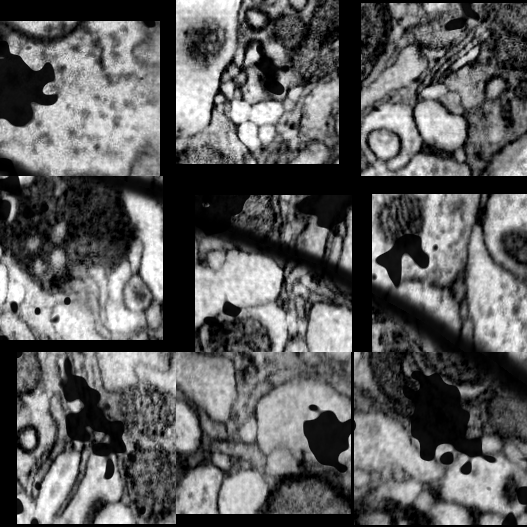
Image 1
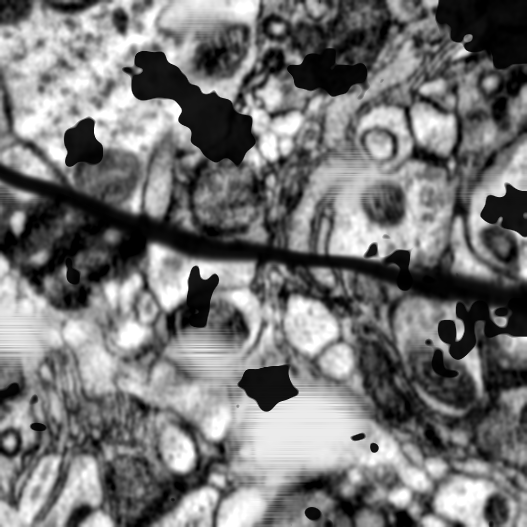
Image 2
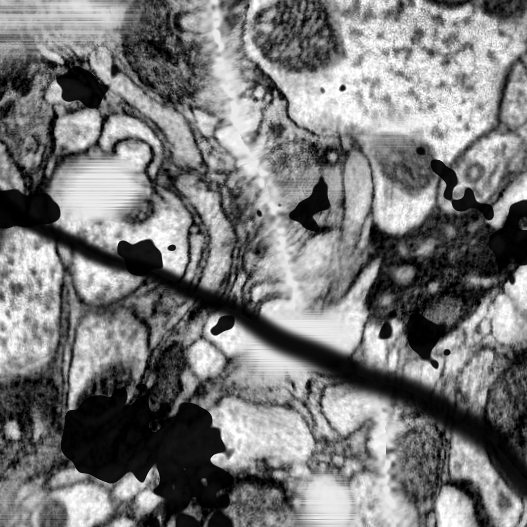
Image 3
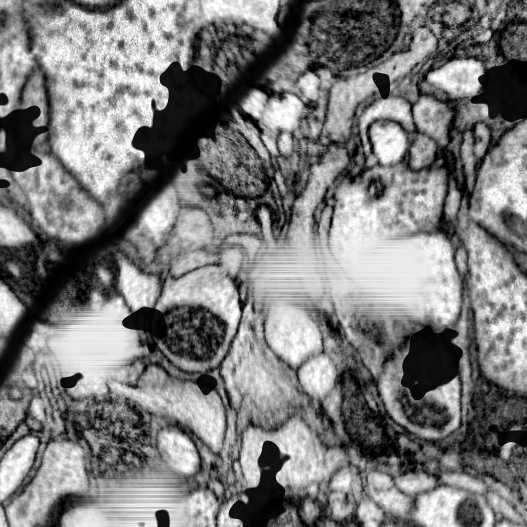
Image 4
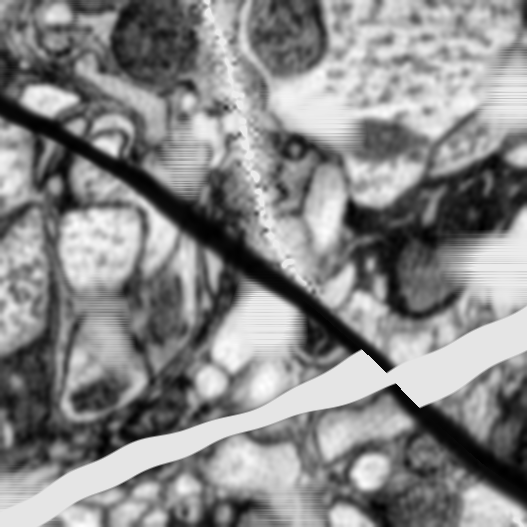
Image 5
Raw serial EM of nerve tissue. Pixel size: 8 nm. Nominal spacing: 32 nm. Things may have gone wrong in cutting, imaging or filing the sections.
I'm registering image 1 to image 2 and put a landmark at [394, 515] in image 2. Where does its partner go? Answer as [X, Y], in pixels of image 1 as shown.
[400, 511]

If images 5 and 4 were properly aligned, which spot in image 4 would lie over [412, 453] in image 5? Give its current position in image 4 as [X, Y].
[138, 426]

